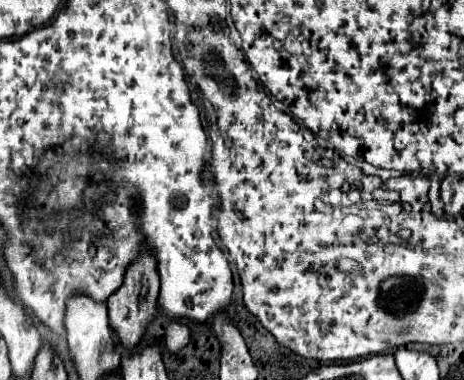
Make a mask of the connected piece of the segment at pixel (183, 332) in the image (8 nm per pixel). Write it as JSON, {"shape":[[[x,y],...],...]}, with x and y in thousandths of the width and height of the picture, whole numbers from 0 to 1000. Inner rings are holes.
{"shape":[[[366,847],[358,863],[356,908],[371,929],[394,918],[412,895],[409,866],[390,847]]]}

